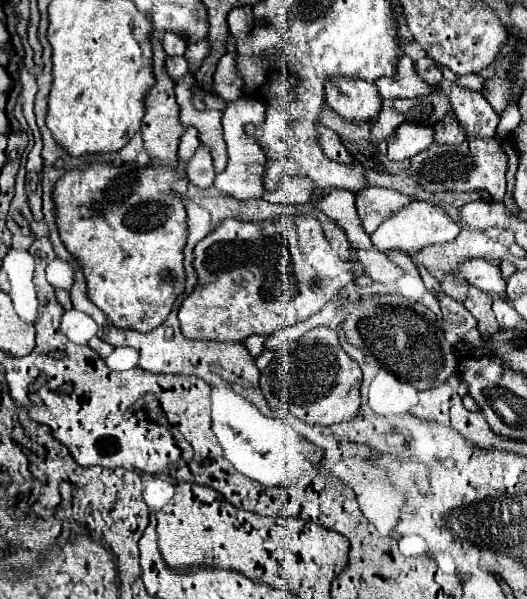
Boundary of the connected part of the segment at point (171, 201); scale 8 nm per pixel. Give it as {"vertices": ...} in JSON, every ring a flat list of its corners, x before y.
{"vertices":[[177,161,177,167,163,167,159,163,155,165,145,165,145,167,127,167,127,165,113,165,113,163,87,163,83,169,71,169,67,171,55,185,55,205,57,205,57,225,59,225,59,235,69,253,73,253,85,273,87,279,87,293,89,299,107,313,109,321,115,323,115,327,131,327,137,331,151,331,159,327,167,315,173,309,175,299,185,291,185,267,183,267,183,247,187,243,187,209,185,209,185,195,181,195,175,185,187,181,187,173]]}

